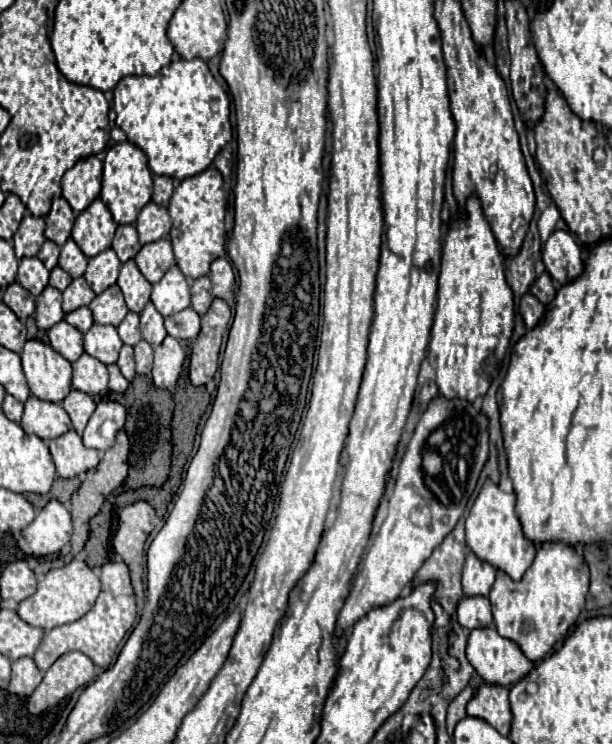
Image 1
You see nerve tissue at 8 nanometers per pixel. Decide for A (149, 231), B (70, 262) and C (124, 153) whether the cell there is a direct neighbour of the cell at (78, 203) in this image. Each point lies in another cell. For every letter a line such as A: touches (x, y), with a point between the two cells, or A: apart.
A: apart
B: apart
C: touches (101, 177)

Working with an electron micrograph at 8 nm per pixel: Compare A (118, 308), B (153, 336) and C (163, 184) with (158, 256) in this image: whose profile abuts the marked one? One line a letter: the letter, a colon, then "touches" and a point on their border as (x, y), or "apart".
A: apart
B: apart
C: apart

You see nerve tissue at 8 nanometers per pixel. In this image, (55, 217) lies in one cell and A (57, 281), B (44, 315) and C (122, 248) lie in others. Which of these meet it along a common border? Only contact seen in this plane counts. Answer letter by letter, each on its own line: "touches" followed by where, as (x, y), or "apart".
A: apart
B: apart
C: apart

